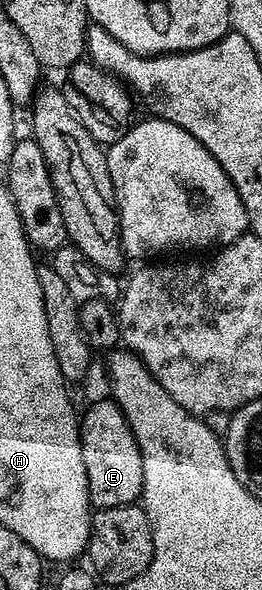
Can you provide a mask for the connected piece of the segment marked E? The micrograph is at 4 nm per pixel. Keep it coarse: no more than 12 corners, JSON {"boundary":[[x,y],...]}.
{"boundary":[[115,400],[82,412],[93,509],[144,490],[142,454]]}

